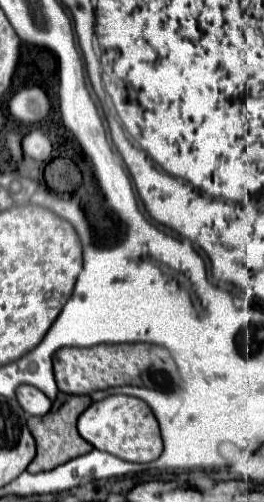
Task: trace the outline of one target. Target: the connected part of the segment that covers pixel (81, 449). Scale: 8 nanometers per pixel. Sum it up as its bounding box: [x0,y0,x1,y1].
[28,393,92,473]

